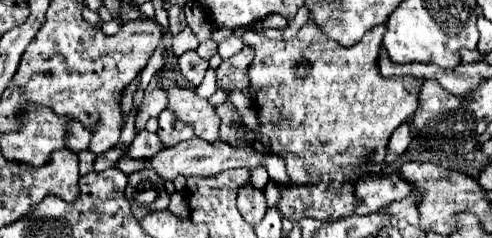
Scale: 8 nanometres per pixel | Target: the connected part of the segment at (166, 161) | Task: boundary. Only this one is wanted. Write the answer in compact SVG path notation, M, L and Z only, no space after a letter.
M192 138L188 142L180 142L172 148L164 148L160 150L156 156L152 158L146 158L144 160L144 166L148 170L154 170L162 180L174 180L176 176L216 176L218 172L224 172L224 170L230 170L230 168L254 168L256 164L264 164L268 174L270 174L270 180L274 182L280 182L280 184L286 184L288 182L288 174L286 174L286 164L280 156L274 156L274 154L258 154L254 148L232 148L228 142L206 142L206 140L200 140L200 138Z

